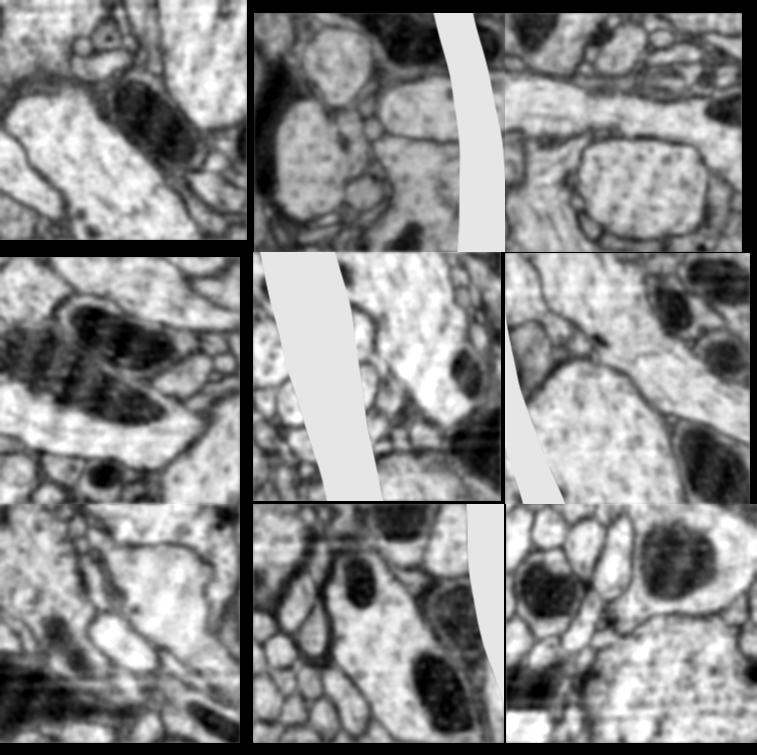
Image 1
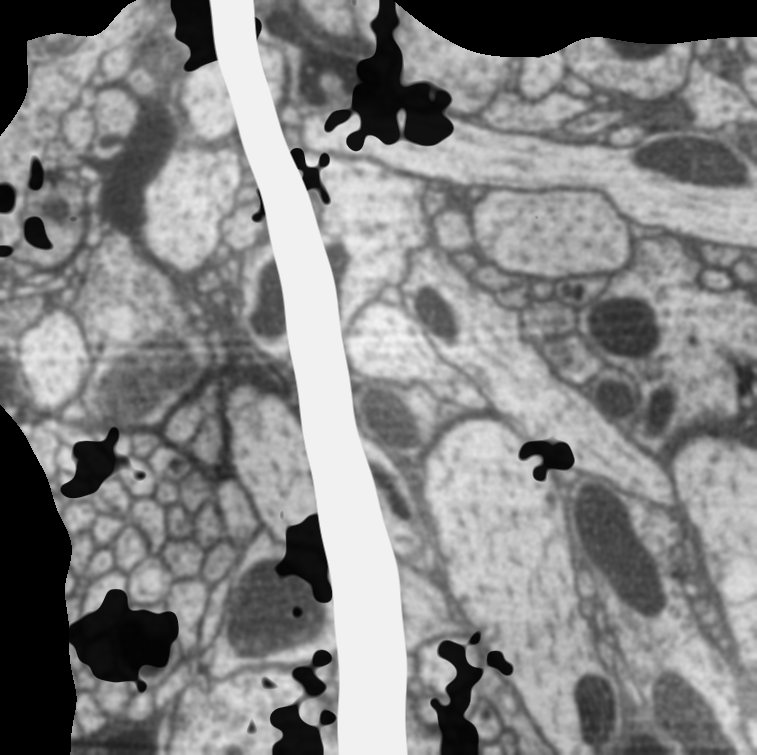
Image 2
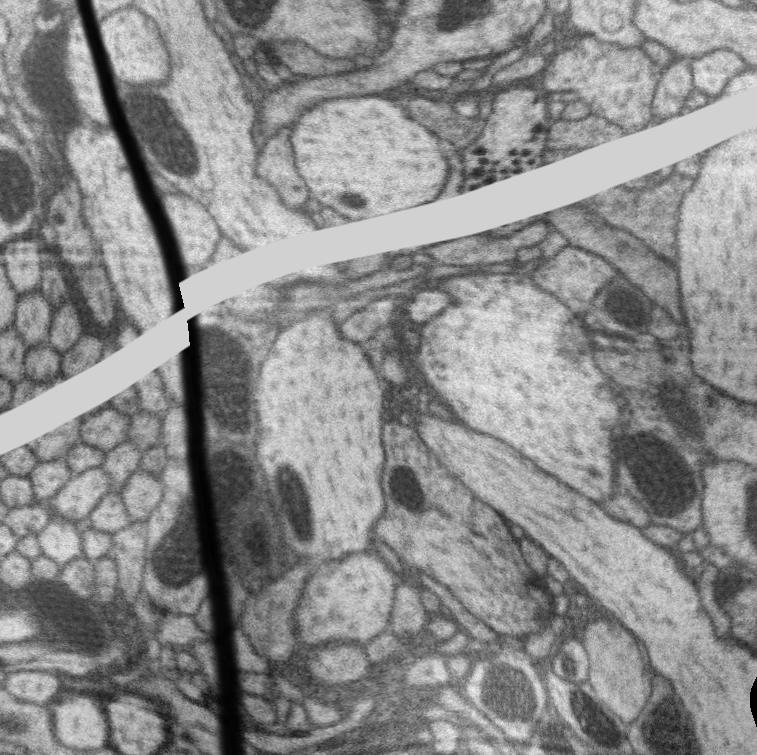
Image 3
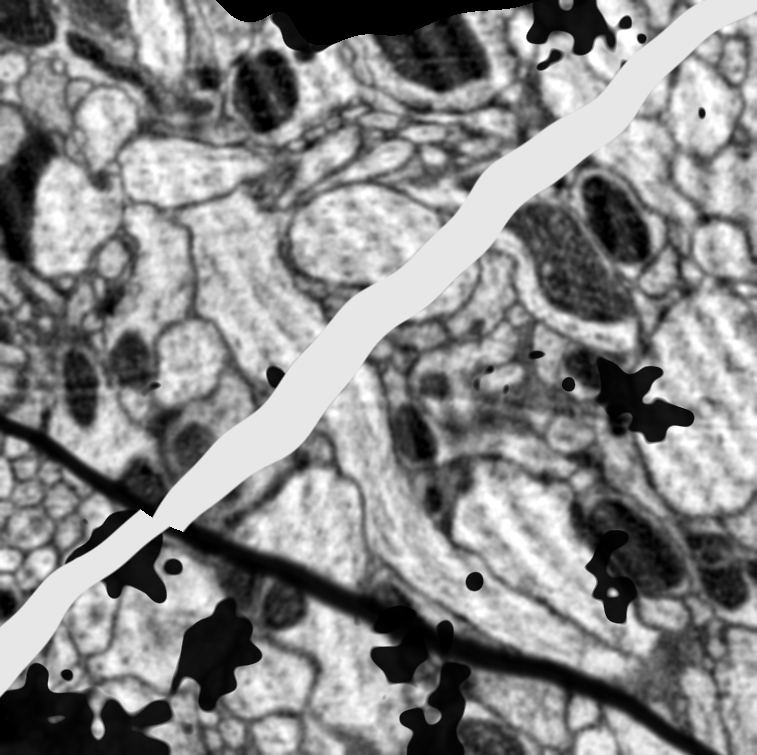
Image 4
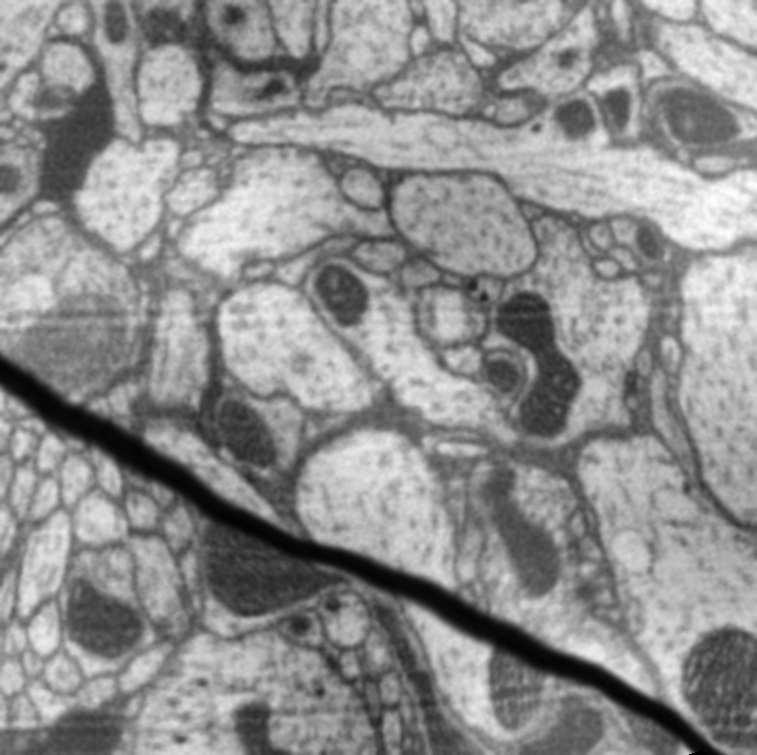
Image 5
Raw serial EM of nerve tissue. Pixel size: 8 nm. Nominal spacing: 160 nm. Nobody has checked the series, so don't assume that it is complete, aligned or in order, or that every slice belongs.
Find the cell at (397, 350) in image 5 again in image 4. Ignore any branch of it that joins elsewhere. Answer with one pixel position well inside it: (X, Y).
(273, 332)

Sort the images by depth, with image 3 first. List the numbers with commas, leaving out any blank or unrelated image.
3, 4, 1, 2, 5

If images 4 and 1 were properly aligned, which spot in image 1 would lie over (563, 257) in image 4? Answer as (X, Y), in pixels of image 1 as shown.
(51, 375)

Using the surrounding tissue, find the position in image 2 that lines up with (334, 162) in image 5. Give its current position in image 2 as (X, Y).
(423, 187)

